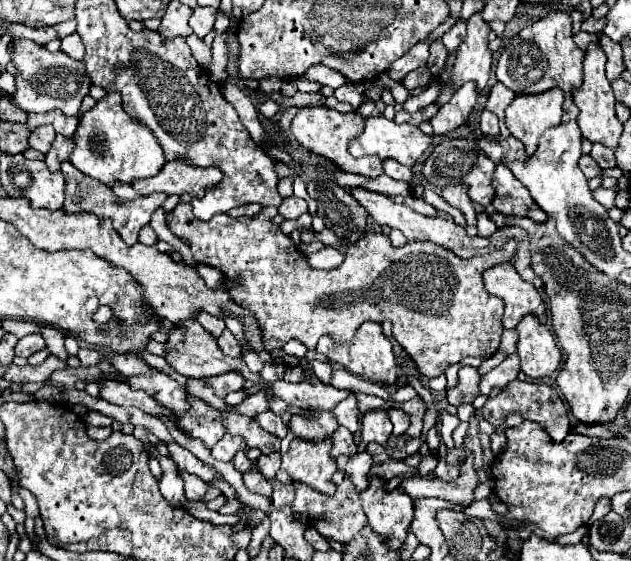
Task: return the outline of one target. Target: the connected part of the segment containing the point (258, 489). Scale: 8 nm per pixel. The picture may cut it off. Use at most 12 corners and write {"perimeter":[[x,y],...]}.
{"perimeter":[[260,473],[244,475],[248,491],[272,497],[272,487]]}

